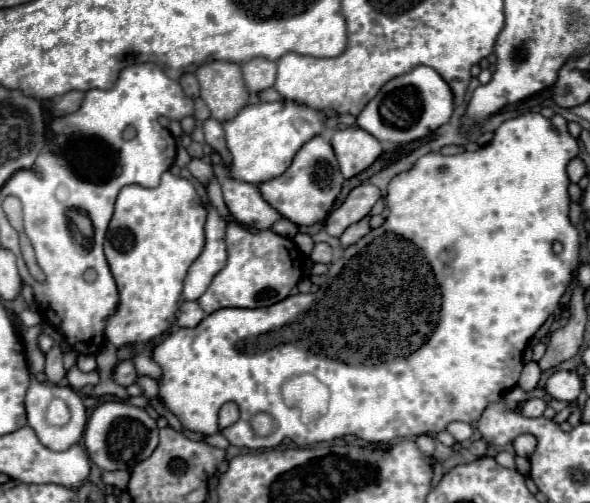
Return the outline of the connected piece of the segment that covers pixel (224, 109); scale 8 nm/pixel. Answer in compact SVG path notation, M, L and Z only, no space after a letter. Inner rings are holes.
M212 61L196 71L200 97L212 111L212 117L226 123L248 105L248 89L242 79L242 69L236 63Z

